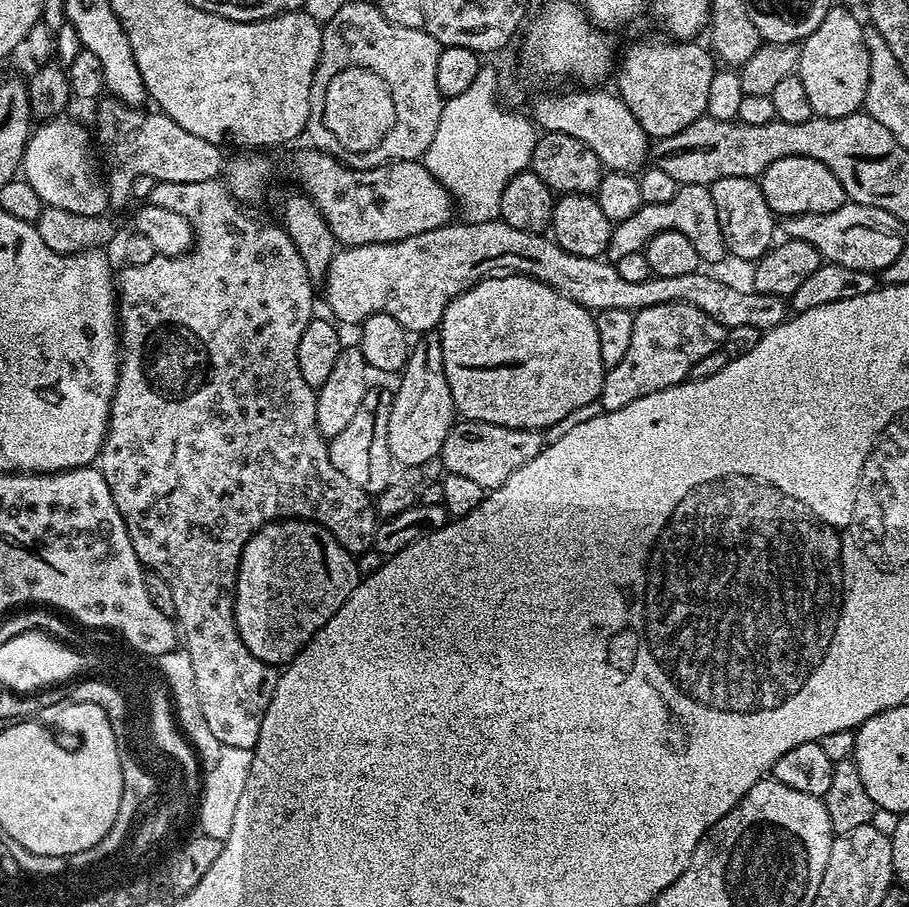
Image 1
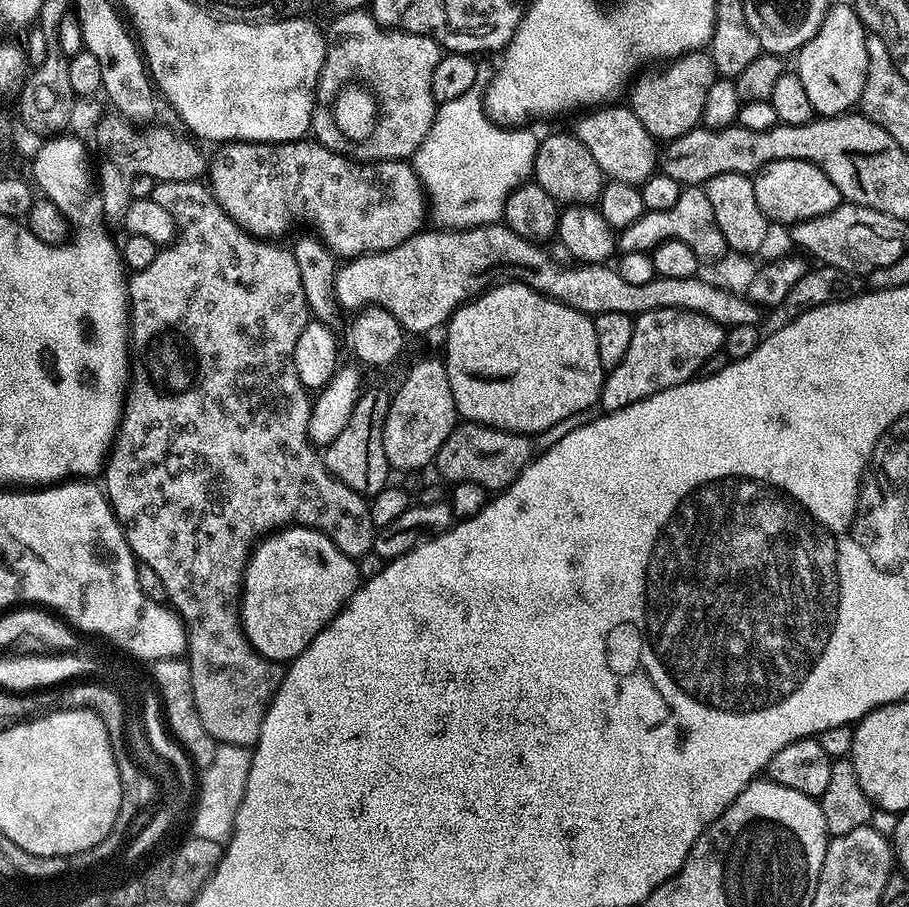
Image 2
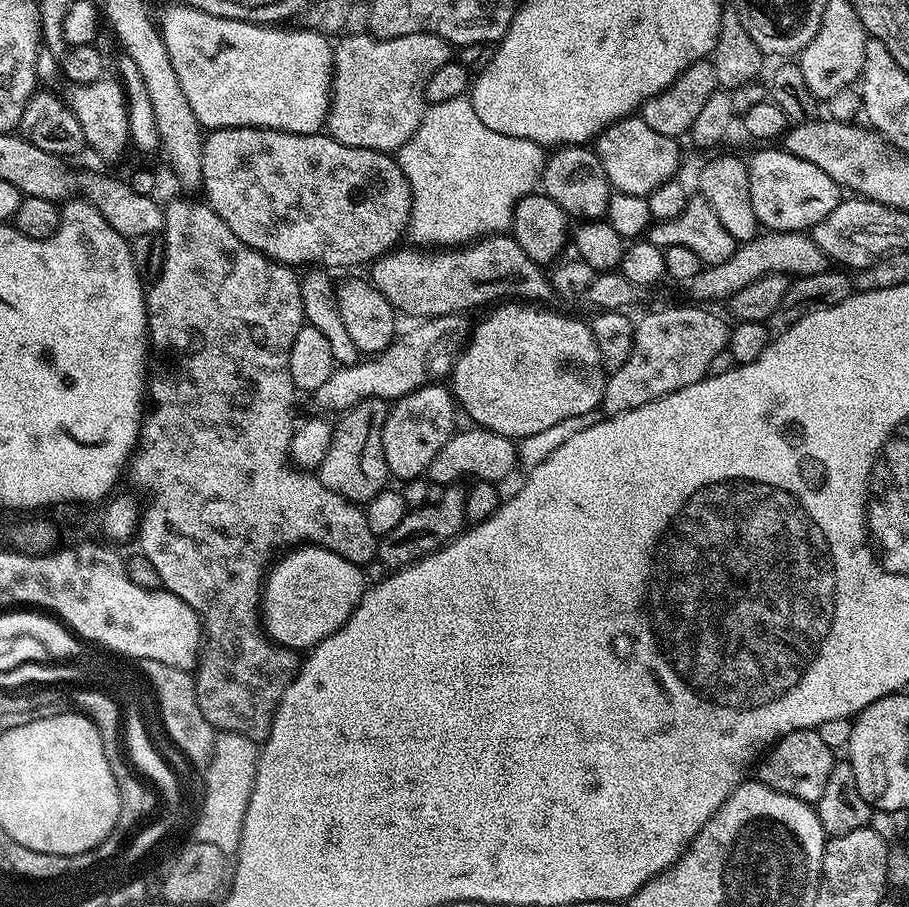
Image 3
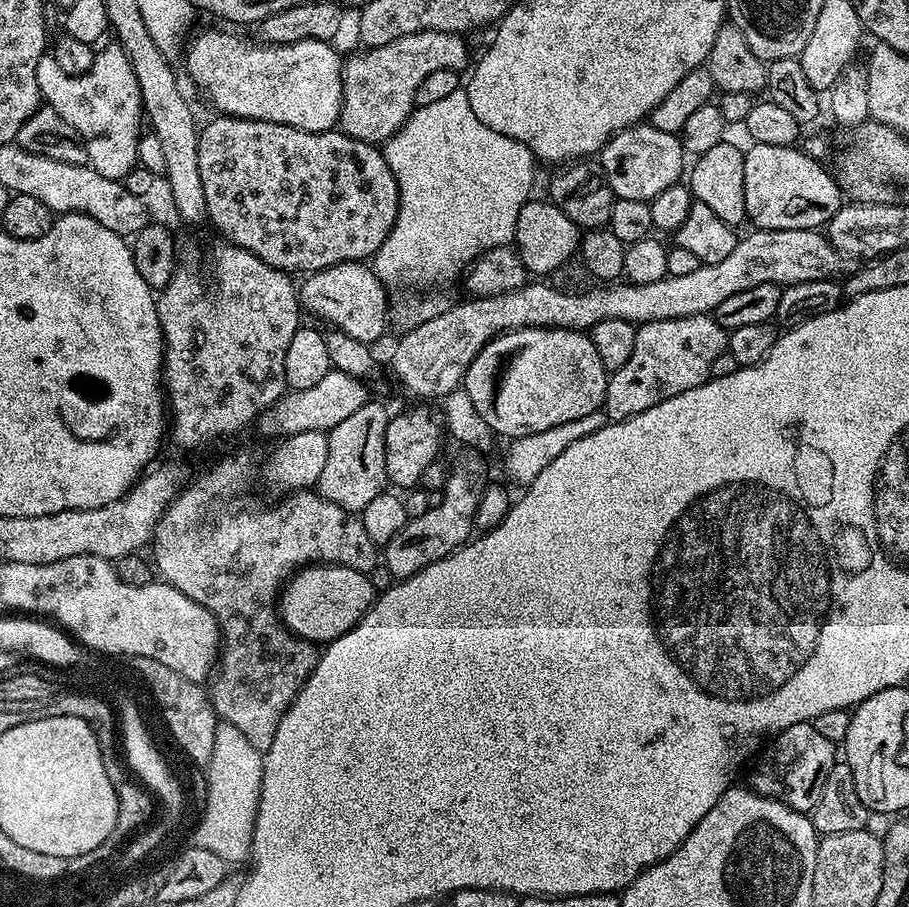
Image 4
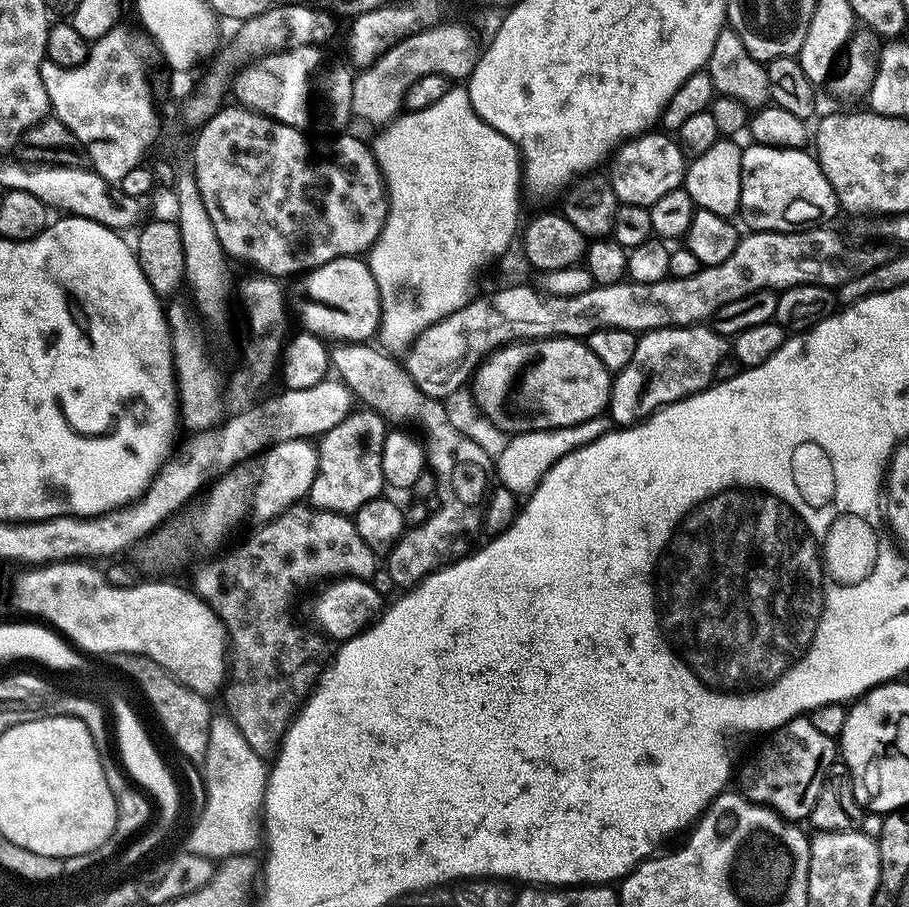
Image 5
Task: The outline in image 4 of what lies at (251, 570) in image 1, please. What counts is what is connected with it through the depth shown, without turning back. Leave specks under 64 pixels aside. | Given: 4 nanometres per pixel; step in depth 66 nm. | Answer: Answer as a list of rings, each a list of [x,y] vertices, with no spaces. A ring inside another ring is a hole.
[[[313,564],[292,573],[278,596],[278,615],[301,641],[331,642],[349,632],[372,606],[378,593],[365,573],[341,564]]]

